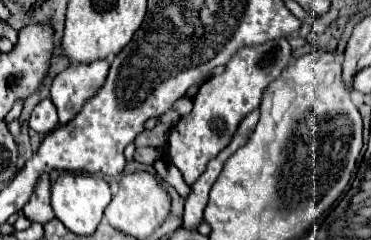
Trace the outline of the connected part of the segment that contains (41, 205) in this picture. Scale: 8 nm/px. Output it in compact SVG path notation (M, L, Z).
M46 174L38 178L34 194L24 206L24 216L30 222L38 222L38 224L46 224L48 220L54 218L54 210L50 208L50 178Z

